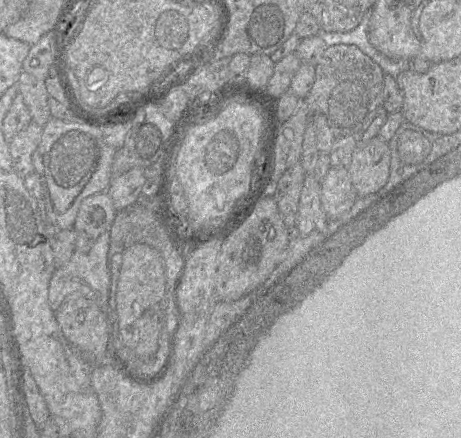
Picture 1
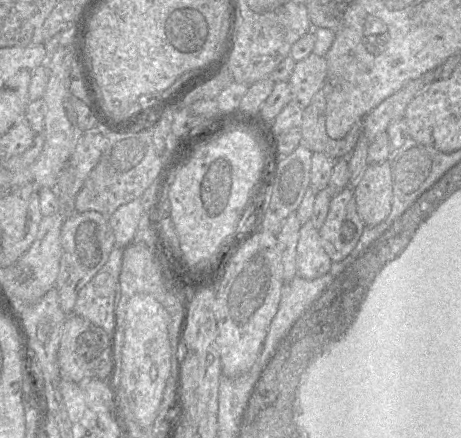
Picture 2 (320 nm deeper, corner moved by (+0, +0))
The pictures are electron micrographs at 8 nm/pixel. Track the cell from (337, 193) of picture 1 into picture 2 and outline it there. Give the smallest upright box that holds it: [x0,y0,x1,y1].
[319,186,365,262]

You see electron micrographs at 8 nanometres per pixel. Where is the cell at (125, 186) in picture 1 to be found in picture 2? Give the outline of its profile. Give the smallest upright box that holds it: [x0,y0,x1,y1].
[108,198,143,250]

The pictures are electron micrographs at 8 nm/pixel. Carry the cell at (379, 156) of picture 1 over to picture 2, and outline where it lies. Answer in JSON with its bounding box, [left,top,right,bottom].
[353,160,392,227]

